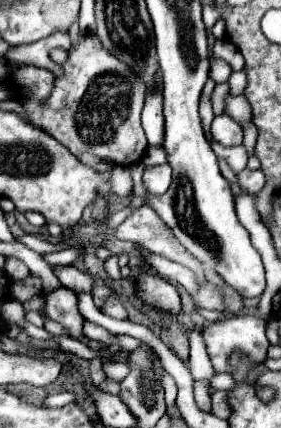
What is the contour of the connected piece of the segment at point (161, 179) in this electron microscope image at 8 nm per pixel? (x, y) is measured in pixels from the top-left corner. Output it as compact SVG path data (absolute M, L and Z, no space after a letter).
M168 164L146 166L142 180L144 180L146 188L148 188L152 194L164 194L164 192L168 190L168 186L170 186L170 180L172 180L170 174L172 174L172 170L170 170Z

